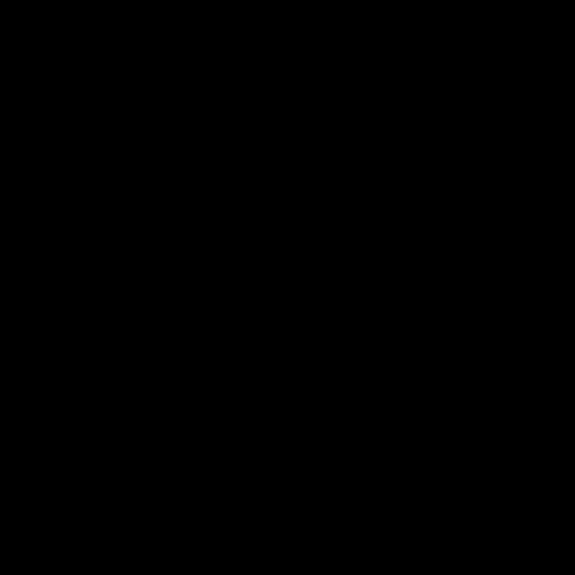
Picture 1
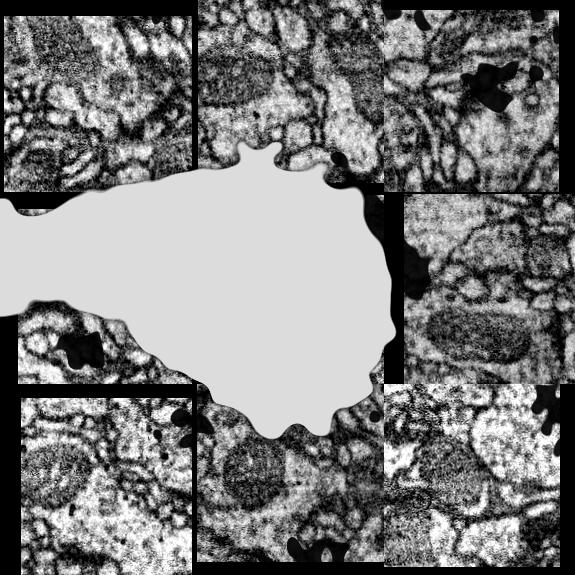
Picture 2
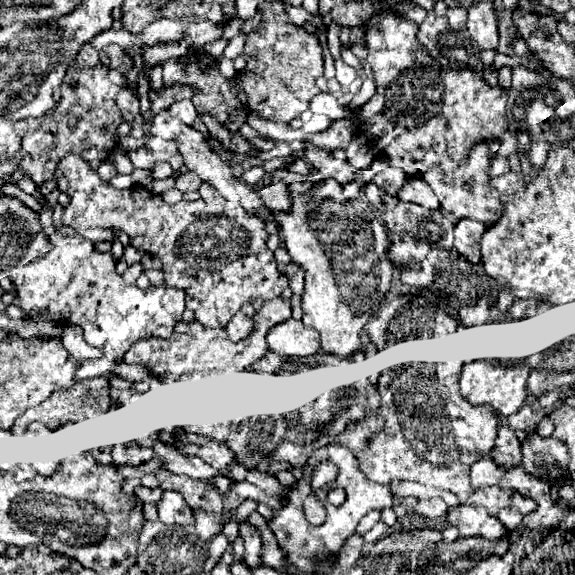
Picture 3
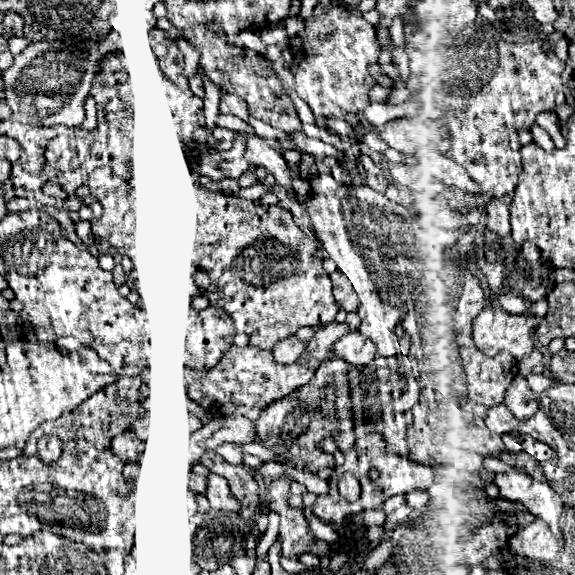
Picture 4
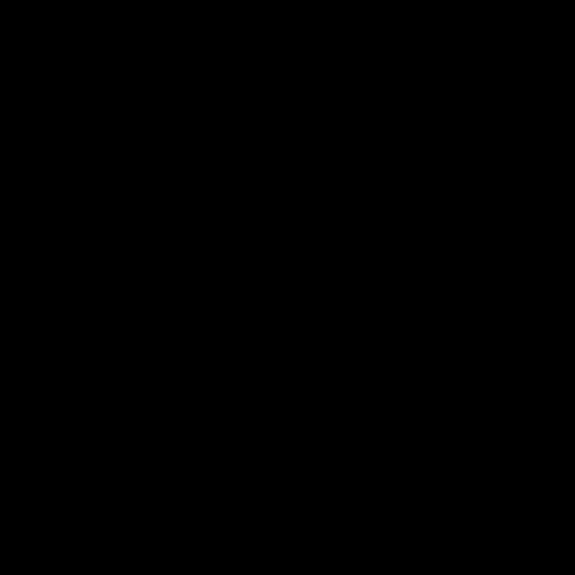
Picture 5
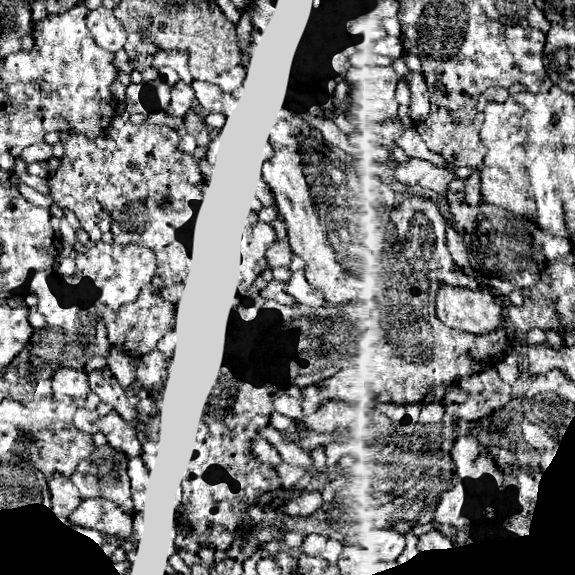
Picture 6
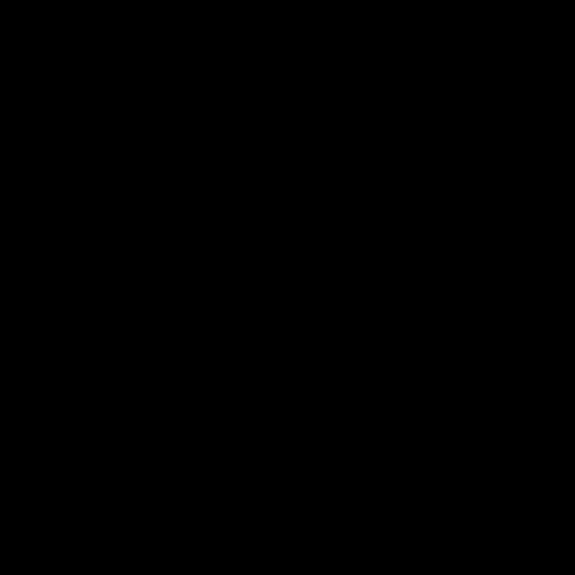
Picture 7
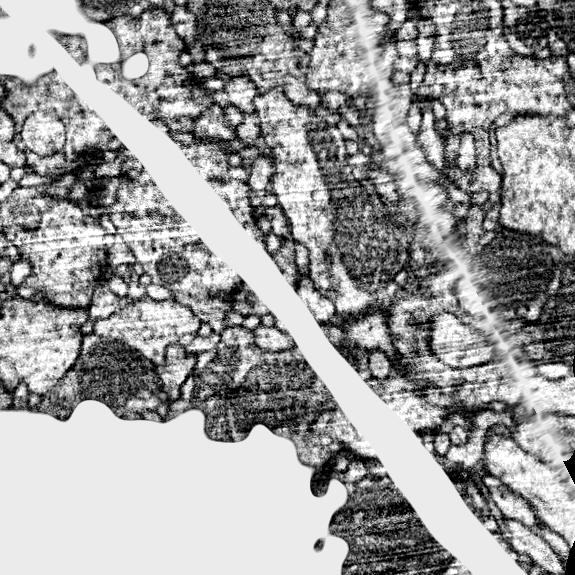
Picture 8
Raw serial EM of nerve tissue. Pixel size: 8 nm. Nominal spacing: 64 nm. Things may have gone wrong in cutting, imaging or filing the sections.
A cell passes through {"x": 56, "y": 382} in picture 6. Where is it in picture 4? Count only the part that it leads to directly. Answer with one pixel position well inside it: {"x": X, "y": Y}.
{"x": 127, "y": 446}

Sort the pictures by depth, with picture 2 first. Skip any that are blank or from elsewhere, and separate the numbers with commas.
2, 3, 4, 6, 8

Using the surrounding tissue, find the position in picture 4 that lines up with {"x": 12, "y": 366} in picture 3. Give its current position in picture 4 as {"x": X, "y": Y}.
{"x": 23, "y": 377}

